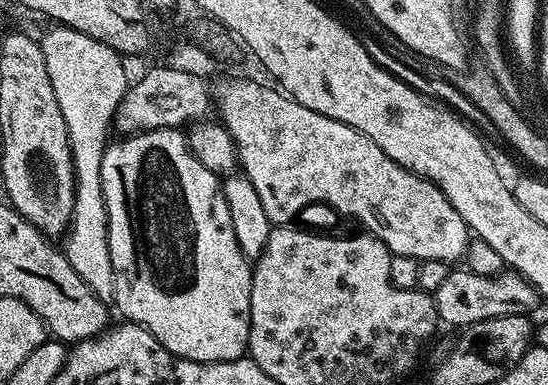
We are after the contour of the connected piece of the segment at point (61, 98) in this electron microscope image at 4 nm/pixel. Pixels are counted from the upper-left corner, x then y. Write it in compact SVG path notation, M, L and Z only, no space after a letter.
M54 24L39 40L43 51L43 63L47 63L47 76L51 78L51 91L55 91L55 103L63 111L63 123L67 123L69 146L73 156L75 171L75 207L69 231L63 238L63 252L67 263L79 271L79 279L91 287L100 301L109 303L115 295L115 271L111 267L111 247L109 246L109 224L107 223L107 203L103 199L103 155L106 145L110 144L109 125L114 124L117 108L123 95L129 89L131 76L125 70L126 58L117 53L107 43L91 39L91 35L69 29L65 25Z

